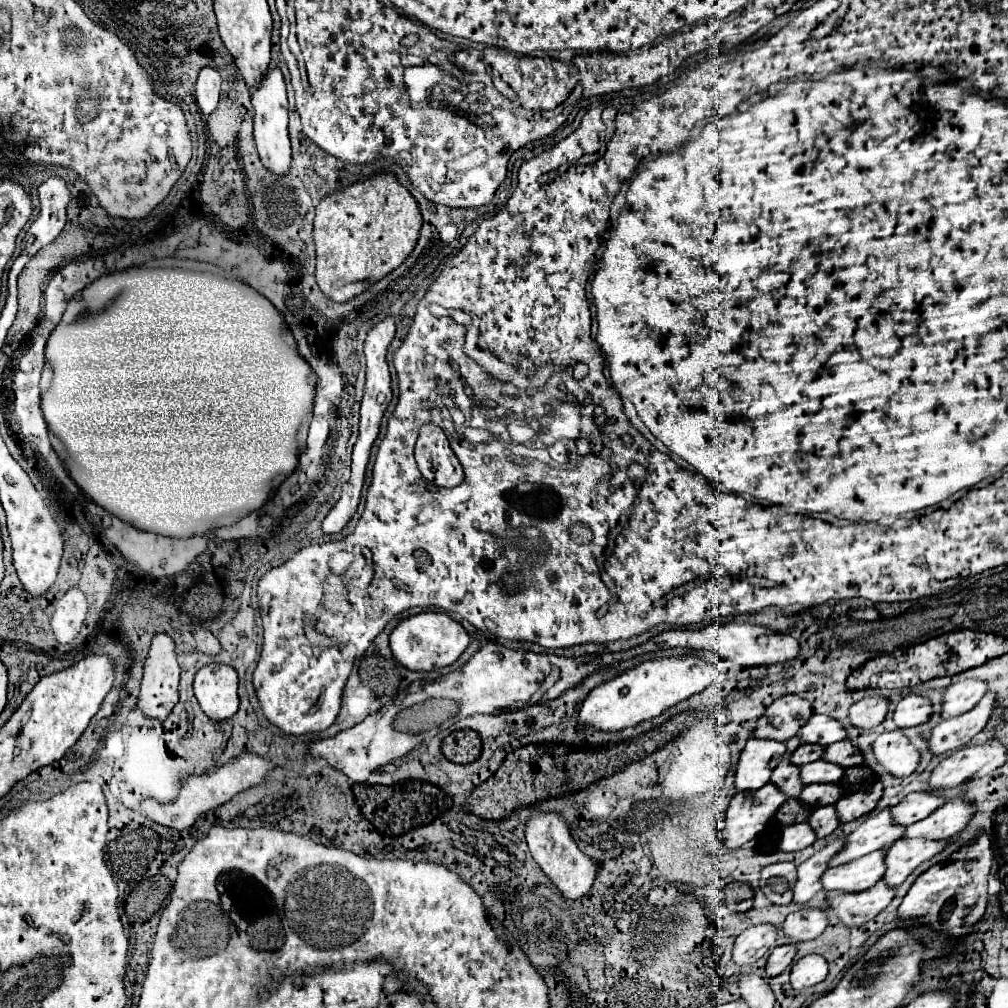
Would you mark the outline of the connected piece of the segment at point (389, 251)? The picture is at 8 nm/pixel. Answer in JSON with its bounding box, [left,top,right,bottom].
[315,172,423,302]

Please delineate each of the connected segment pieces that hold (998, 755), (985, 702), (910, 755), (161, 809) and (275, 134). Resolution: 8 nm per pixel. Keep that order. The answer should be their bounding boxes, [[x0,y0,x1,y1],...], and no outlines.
[[929,742,1005,792],[929,692,995,756],[871,730,919,778],[141,754,273,830],[251,68,291,174]]

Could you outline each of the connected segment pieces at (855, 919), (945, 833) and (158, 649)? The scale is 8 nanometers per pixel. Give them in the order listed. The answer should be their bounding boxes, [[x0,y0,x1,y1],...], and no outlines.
[[827,882,895,928],[903,798,975,840],[137,634,181,720]]

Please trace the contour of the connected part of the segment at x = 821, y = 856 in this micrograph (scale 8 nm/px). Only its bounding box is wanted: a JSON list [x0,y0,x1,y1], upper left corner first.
[793,840,843,904]

